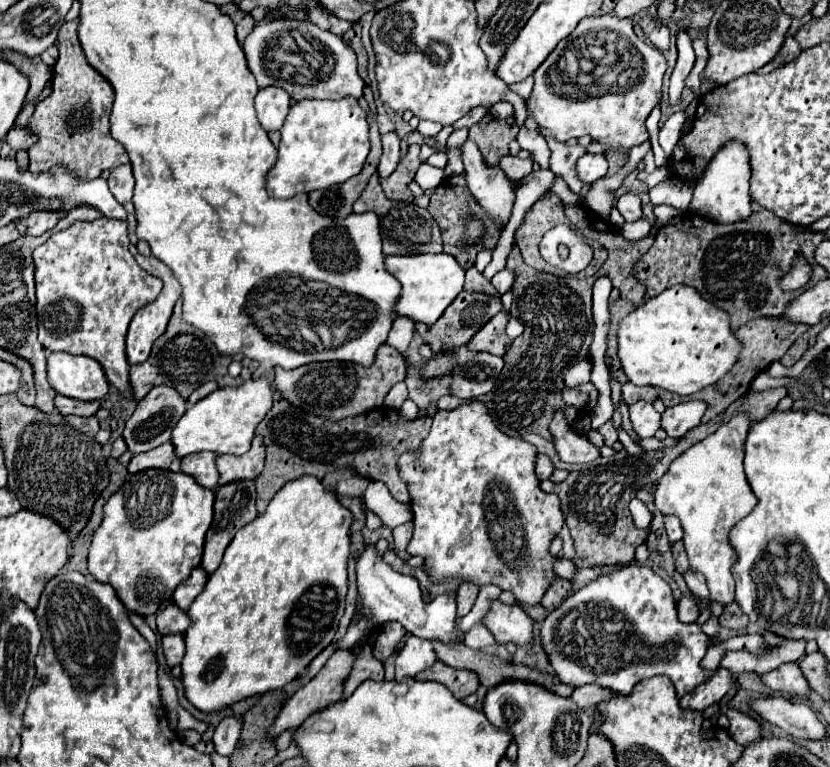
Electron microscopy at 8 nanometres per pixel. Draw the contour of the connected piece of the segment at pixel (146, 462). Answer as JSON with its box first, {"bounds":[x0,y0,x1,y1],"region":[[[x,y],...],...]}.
{"bounds":[129,441,181,473],"region":[[[167,441],[165,445],[159,445],[157,449],[145,451],[141,455],[135,455],[129,463],[129,473],[137,473],[143,469],[167,469],[167,471],[179,471],[181,459],[173,453],[173,443]]]}

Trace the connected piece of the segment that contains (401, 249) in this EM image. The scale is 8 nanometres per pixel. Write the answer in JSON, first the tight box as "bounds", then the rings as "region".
{"bounds":[353,175,443,255],"region":[[[373,175],[353,205],[357,213],[363,211],[375,211],[379,215],[381,223],[381,237],[383,237],[383,253],[385,255],[417,255],[417,253],[441,253],[443,251],[443,239],[441,239],[441,229],[433,221],[427,209],[421,209],[415,203],[403,203],[403,201],[393,201],[387,199],[385,193],[381,191],[377,175]]]}

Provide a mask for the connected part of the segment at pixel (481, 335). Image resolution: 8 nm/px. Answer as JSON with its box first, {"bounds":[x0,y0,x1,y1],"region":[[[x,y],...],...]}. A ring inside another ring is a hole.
{"bounds":[467,309,513,355],"region":[[[501,309],[489,323],[485,323],[479,329],[477,335],[471,337],[467,347],[473,351],[487,351],[491,355],[503,355],[513,343],[511,337],[505,333],[507,323],[509,323],[509,313]]]}

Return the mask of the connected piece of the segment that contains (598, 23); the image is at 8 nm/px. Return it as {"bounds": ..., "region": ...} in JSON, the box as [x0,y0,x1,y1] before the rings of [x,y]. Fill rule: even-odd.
{"bounds":[525,15,667,149],"region":[[[599,15],[599,17],[587,17],[579,21],[577,29],[566,39],[561,40],[557,47],[550,53],[533,73],[535,87],[531,91],[531,97],[525,101],[527,105],[527,115],[535,119],[535,123],[543,129],[547,129],[557,141],[565,143],[571,137],[579,135],[591,135],[593,139],[601,141],[607,147],[621,147],[621,149],[631,149],[633,145],[643,143],[649,135],[645,129],[645,119],[655,107],[655,103],[661,97],[661,83],[663,83],[663,73],[667,69],[663,53],[659,53],[655,47],[645,45],[633,31],[633,17],[629,19],[619,19],[613,15]],[[589,27],[595,27],[595,35],[587,35]],[[575,39],[585,39],[587,45],[597,45],[607,51],[603,63],[613,67],[611,73],[611,83],[609,87],[613,89],[595,89],[595,97],[591,91],[583,91],[581,97],[565,97],[563,93],[557,93],[551,89],[551,83],[547,79],[547,73],[553,63],[557,63],[565,49],[571,41]]]}

